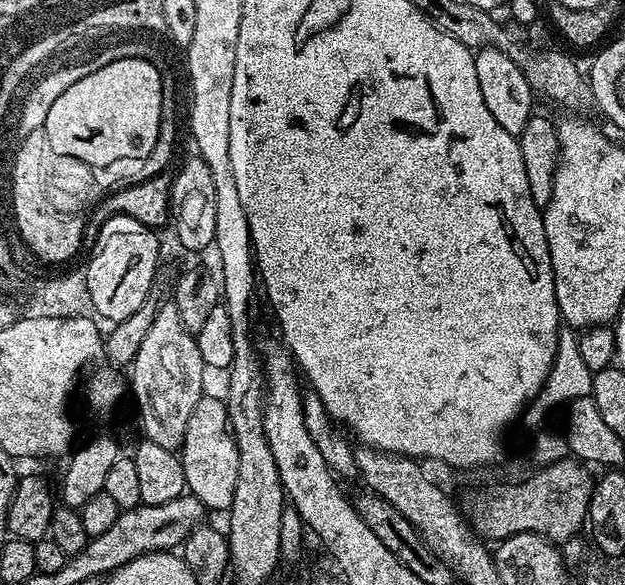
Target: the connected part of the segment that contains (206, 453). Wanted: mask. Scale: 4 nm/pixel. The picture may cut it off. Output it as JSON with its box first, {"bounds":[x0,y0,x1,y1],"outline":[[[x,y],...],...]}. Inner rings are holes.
{"bounds":[180,396,238,511],"outline":[[[204,396],[200,404],[192,408],[192,417],[188,419],[188,432],[184,432],[180,457],[184,464],[187,491],[199,498],[207,511],[229,511],[232,492],[236,488],[238,457],[234,435],[230,433],[230,417],[221,397]]]}

